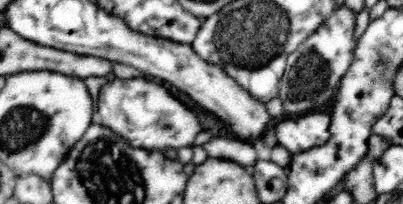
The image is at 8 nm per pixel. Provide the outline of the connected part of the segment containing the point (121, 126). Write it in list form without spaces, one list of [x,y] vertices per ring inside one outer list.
[[[134,77],[118,79],[104,85],[100,90],[96,113],[100,125],[104,125],[116,134],[128,140],[134,148],[144,150],[166,150],[166,148],[186,148],[192,146],[202,124],[186,104],[176,100],[166,88],[165,83],[154,83],[148,78]]]

